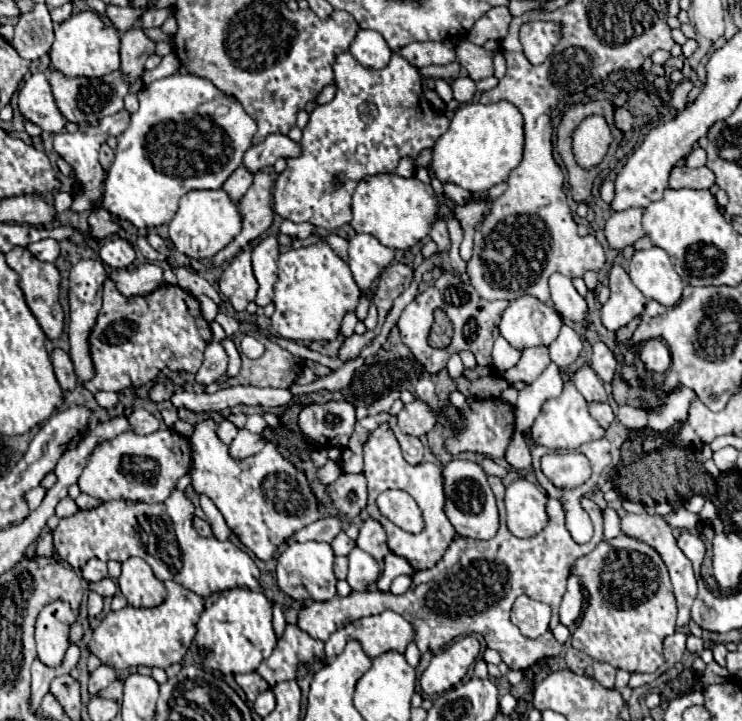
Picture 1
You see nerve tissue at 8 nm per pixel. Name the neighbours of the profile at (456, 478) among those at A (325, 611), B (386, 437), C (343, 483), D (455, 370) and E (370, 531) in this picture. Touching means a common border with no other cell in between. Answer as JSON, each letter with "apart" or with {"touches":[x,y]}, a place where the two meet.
{"A":{"touches":[498,516]},"B":{"touches":[444,502]},"C":"apart","D":"apart","E":"apart"}

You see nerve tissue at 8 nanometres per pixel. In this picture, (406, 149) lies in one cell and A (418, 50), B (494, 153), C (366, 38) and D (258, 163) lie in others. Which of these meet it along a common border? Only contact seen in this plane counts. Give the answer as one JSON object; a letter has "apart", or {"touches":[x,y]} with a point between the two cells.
{"A":{"touches":[407,61]},"B":{"touches":[442,132]},"C":{"touches":[367,66]},"D":{"touches":[295,155]}}

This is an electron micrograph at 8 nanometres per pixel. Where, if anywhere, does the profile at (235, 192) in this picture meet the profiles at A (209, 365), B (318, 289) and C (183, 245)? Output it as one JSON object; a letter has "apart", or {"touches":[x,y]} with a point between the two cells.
{"A":"apart","B":"apart","C":{"touches":[228,196]}}

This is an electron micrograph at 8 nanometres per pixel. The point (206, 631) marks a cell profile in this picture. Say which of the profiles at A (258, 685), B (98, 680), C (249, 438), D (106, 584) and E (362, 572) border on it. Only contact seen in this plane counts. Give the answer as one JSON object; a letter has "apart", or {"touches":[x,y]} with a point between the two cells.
{"A":{"touches":[245,672]},"B":"apart","C":"apart","D":"apart","E":"apart"}

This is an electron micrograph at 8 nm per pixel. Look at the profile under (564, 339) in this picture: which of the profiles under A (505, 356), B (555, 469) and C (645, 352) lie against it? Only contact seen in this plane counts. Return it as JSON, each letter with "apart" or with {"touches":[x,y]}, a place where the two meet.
{"A":"apart","B":"apart","C":"apart"}

